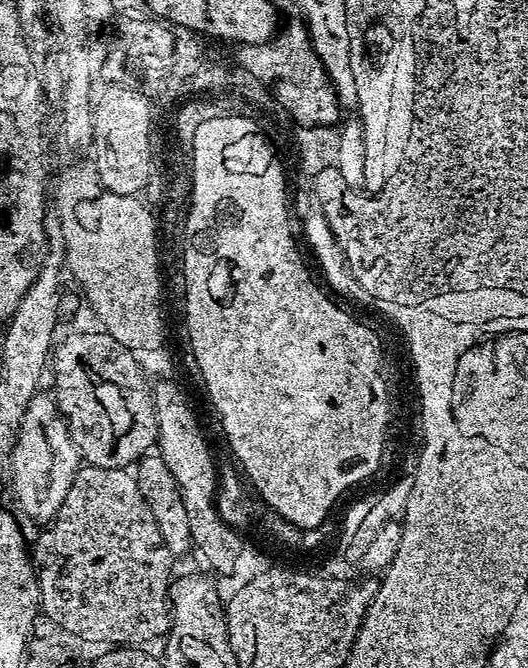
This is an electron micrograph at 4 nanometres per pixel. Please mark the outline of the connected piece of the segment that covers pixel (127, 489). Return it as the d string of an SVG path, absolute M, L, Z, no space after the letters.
M81 467L80 473L70 486L70 494L66 494L66 502L58 510L55 520L40 537L34 540L34 563L36 577L40 587L40 610L53 625L61 628L69 637L77 636L88 644L104 644L100 646L144 646L147 640L167 637L172 630L172 613L170 611L170 585L174 579L172 552L162 542L162 530L158 530L158 522L154 522L154 514L150 514L150 506L146 506L146 498L142 498L142 490L138 490L138 482L131 471L124 468Z

